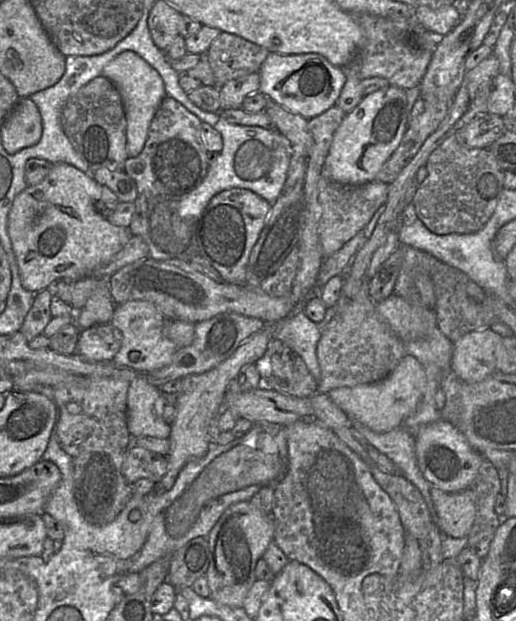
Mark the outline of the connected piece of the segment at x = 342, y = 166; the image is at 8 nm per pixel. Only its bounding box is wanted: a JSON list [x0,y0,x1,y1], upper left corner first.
[323,84,408,185]

